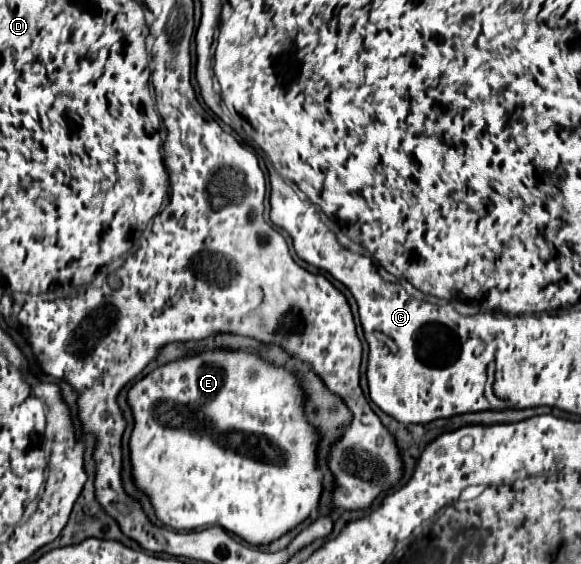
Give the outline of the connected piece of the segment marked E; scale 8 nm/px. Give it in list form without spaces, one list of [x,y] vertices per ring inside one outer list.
[[[213,350],[213,352],[201,352],[187,360],[177,360],[165,366],[155,368],[151,374],[147,374],[143,380],[135,382],[129,390],[129,404],[135,418],[135,428],[131,434],[131,464],[133,464],[133,476],[137,486],[151,498],[151,504],[157,512],[157,518],[175,528],[175,530],[195,530],[195,528],[207,528],[207,526],[221,526],[249,544],[261,546],[277,540],[297,524],[301,524],[311,510],[317,506],[321,496],[321,474],[315,468],[315,448],[319,434],[317,430],[305,420],[303,414],[303,392],[297,386],[297,378],[285,370],[277,368],[265,360],[259,360],[255,354],[247,352],[227,352],[227,350]]]

